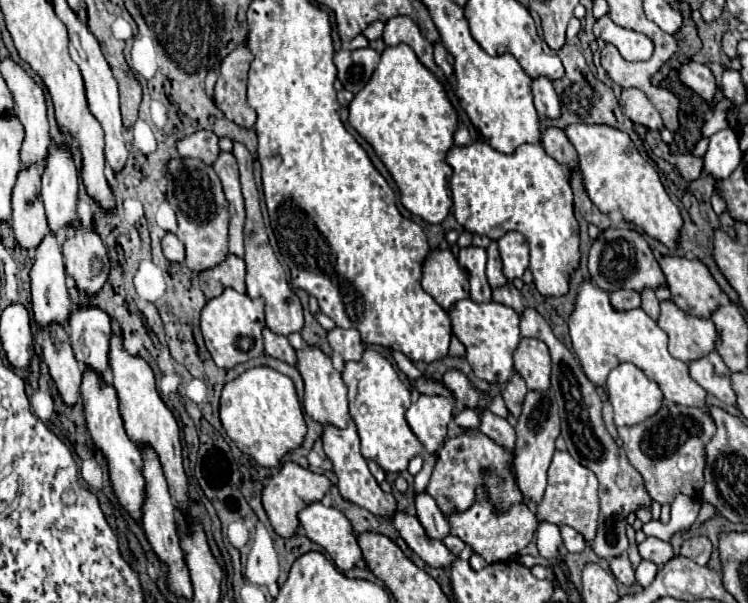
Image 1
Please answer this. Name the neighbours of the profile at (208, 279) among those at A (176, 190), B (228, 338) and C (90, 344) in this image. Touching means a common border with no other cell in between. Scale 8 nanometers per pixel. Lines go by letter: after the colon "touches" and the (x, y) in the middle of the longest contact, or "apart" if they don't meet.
A: touches (214, 266)
B: touches (224, 291)
C: apart

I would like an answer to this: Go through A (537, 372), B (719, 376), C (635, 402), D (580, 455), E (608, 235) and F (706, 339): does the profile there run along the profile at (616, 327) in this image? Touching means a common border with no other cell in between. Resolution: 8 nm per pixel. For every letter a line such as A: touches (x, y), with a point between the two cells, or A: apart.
A: apart
B: touches (695, 380)
C: touches (640, 370)
D: touches (582, 367)
E: touches (600, 286)
F: touches (667, 344)

